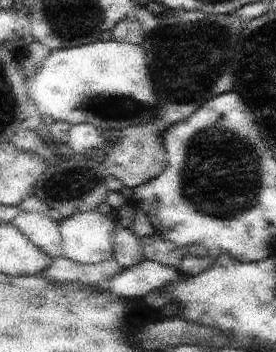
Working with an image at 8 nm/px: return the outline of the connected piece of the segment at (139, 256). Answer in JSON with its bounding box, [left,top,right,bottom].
[114,220,145,269]

